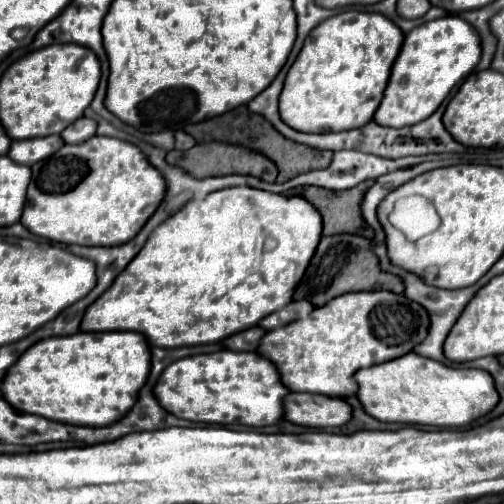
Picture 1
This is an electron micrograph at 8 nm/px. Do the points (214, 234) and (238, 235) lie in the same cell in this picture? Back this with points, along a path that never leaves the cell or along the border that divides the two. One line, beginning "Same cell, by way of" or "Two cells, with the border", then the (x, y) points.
Same cell, by way of (226, 229)

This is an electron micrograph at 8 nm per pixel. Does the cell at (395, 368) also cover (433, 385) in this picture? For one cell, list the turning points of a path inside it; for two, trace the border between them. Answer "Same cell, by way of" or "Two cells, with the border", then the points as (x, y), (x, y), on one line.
Same cell, by way of (414, 376)

